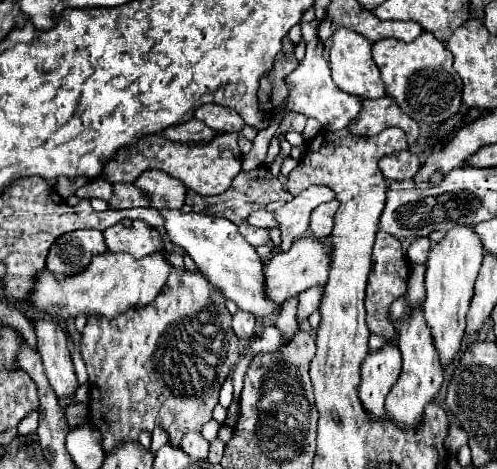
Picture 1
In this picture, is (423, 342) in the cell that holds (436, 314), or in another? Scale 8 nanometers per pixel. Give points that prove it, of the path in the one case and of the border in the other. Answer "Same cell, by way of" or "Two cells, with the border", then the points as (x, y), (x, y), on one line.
Two cells, with the border (422, 307), (425, 318), (427, 319), (429, 326), (431, 327), (432, 337), (435, 346), (439, 351), (441, 364), (445, 367)

